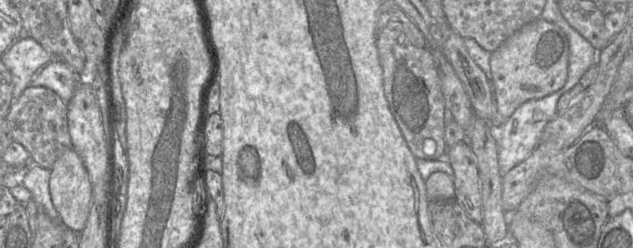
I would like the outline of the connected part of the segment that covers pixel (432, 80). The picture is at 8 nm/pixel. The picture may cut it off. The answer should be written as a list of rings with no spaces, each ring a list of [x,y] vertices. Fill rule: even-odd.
[[[397,20],[377,27],[376,45],[383,70],[383,87],[391,113],[401,134],[417,159],[446,160],[446,106],[439,73],[427,48],[412,44]]]

